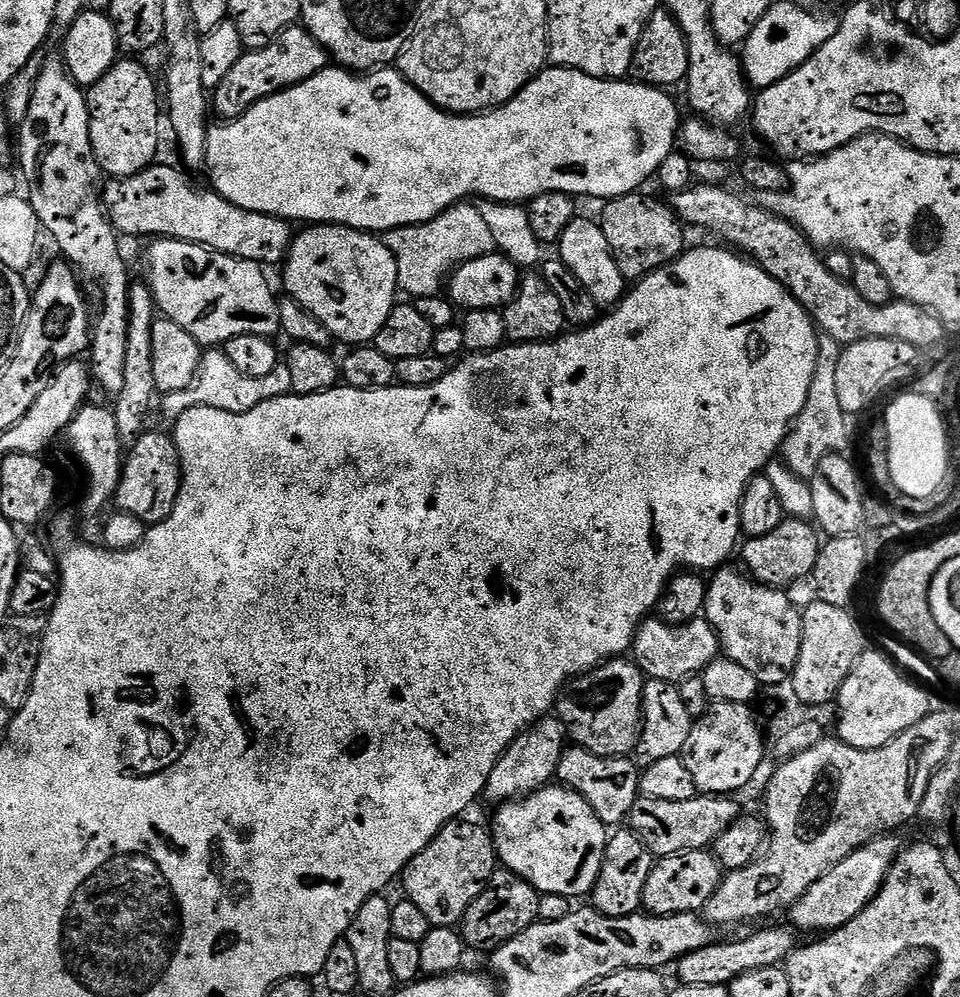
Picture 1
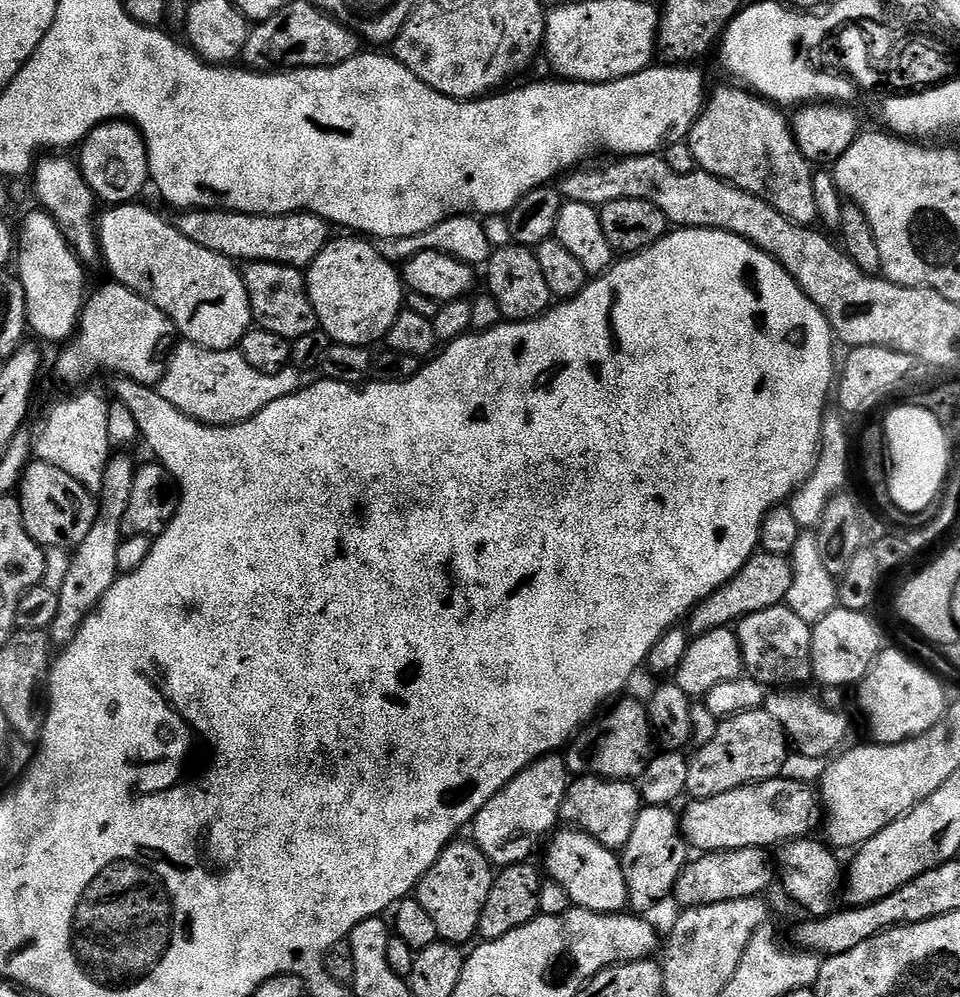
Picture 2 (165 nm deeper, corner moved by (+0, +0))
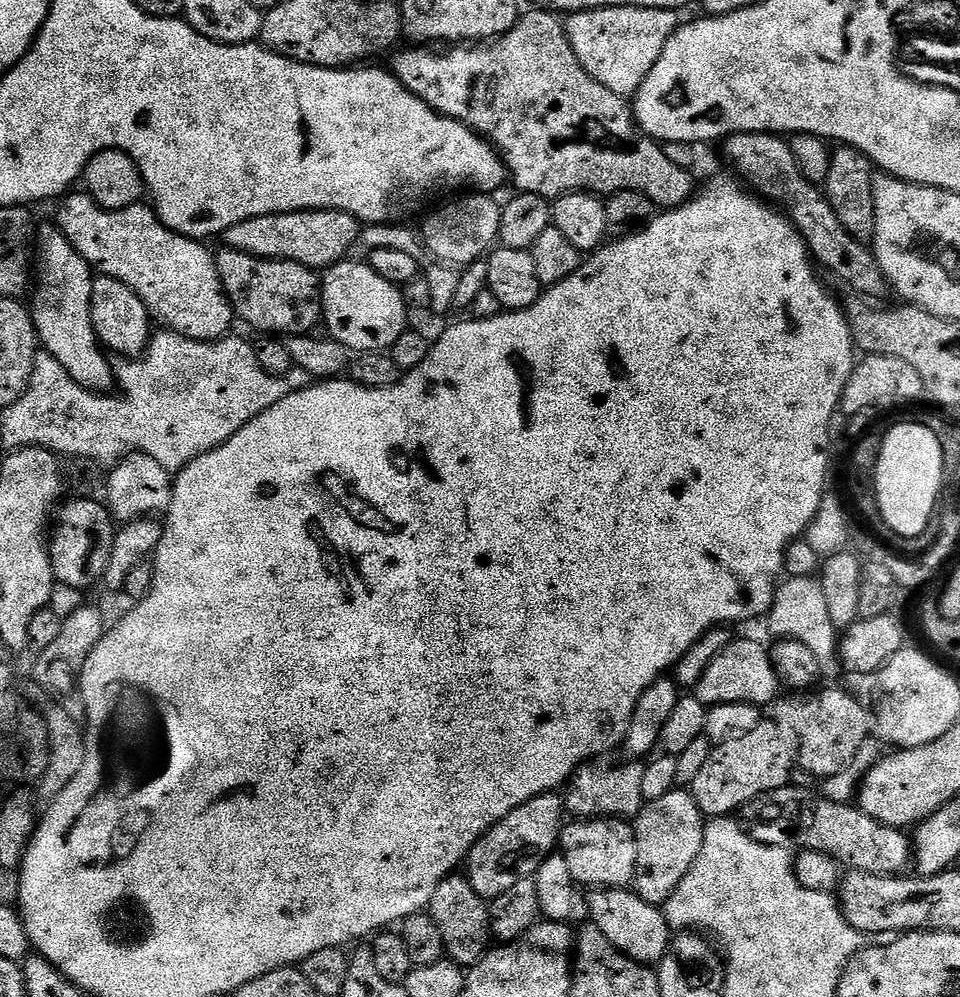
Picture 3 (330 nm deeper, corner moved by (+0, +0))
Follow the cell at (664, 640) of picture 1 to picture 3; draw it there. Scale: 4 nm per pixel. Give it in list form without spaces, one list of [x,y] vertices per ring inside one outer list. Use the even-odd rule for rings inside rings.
[[[733,639],[726,645],[710,666],[706,666],[706,674],[697,682],[694,695],[698,702],[715,706],[717,704],[754,704],[765,706],[776,696],[776,691],[782,688],[782,681],[776,674],[776,666],[772,662],[769,649],[763,648],[756,640]]]

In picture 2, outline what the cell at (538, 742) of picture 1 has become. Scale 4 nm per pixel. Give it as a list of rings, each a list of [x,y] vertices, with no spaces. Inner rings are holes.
[[[563,755],[543,756],[534,761],[513,777],[494,798],[490,798],[482,810],[478,810],[470,825],[471,839],[494,866],[509,868],[512,864],[531,861],[540,844],[539,836],[547,837],[557,827],[562,798],[569,783],[570,773]]]

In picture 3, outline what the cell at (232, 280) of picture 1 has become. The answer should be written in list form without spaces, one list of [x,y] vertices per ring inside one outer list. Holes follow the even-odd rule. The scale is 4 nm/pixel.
[[[73,191],[59,201],[60,213],[54,217],[62,234],[76,247],[78,254],[101,276],[118,278],[118,282],[126,282],[138,298],[147,306],[153,321],[160,320],[165,329],[176,332],[191,340],[219,340],[229,335],[228,328],[234,321],[232,304],[224,292],[222,282],[218,278],[216,257],[204,249],[205,245],[191,236],[179,236],[171,232],[160,221],[159,216],[151,207],[143,208],[143,203],[137,202],[128,208],[119,208],[109,212],[101,208],[91,196],[83,191]]]

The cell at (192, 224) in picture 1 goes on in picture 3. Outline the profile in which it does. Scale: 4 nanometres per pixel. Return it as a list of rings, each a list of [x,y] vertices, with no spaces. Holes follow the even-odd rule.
[[[313,208],[311,212],[279,212],[277,216],[259,216],[230,226],[222,234],[222,244],[225,248],[242,250],[242,254],[254,254],[271,260],[289,260],[313,270],[327,270],[345,259],[352,247],[357,247],[361,227],[361,221],[354,219],[349,212],[340,212],[337,208]]]

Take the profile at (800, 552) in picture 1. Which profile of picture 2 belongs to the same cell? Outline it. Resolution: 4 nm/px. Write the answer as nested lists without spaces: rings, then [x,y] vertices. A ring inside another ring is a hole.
[[[757,551],[746,566],[730,582],[726,582],[714,594],[701,600],[686,620],[686,628],[693,637],[705,636],[715,628],[735,625],[750,614],[758,614],[767,608],[779,608],[785,603],[792,582],[792,561],[788,556],[773,552]]]

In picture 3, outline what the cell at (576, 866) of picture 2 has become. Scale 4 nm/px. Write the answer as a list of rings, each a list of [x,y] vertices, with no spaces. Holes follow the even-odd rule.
[[[597,888],[587,895],[591,923],[606,934],[614,947],[639,964],[659,965],[660,959],[668,953],[670,929],[663,911],[657,905],[646,902],[628,888]]]

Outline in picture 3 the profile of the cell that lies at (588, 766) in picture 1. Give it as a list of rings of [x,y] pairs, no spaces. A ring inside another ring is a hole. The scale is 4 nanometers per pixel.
[[[576,818],[560,830],[558,850],[570,865],[577,885],[585,889],[628,888],[636,879],[636,829],[624,818]]]

